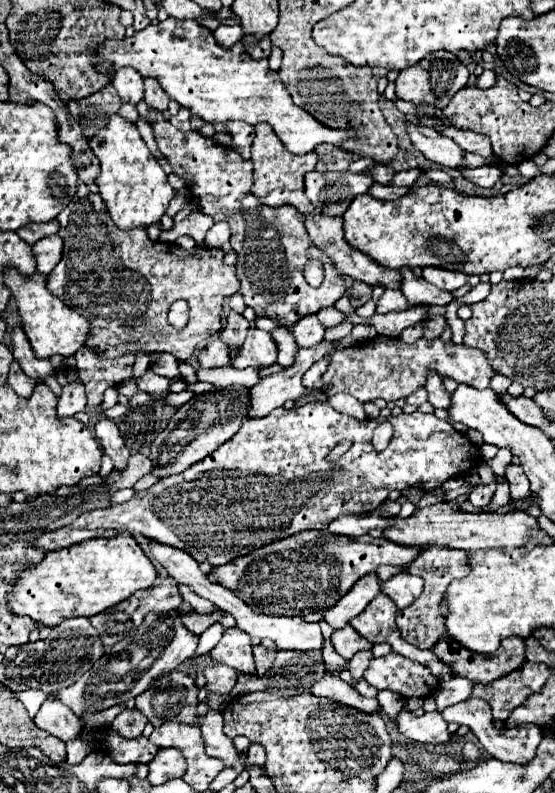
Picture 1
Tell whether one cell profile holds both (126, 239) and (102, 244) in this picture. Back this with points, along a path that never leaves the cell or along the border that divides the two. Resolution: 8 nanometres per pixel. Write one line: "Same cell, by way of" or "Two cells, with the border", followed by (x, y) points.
Same cell, by way of (114, 238)

